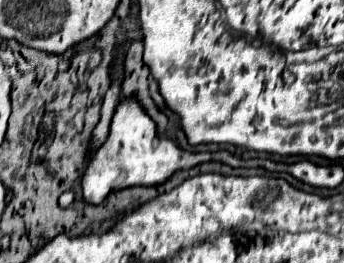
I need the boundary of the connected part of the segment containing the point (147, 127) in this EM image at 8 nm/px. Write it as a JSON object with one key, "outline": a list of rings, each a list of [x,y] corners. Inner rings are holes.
{"outline":[[[130,94],[130,96],[120,100],[120,104],[114,112],[108,140],[88,160],[86,172],[82,176],[84,200],[92,202],[92,204],[100,204],[112,190],[122,190],[122,188],[138,186],[138,184],[142,184],[142,186],[162,184],[176,170],[186,170],[186,168],[192,168],[196,164],[208,162],[208,160],[222,162],[222,164],[228,164],[232,168],[240,166],[240,160],[234,158],[230,152],[220,150],[220,152],[214,152],[214,154],[192,154],[192,152],[182,150],[176,142],[162,138],[156,132],[154,120],[146,114],[142,104],[138,102],[136,94]]]}

